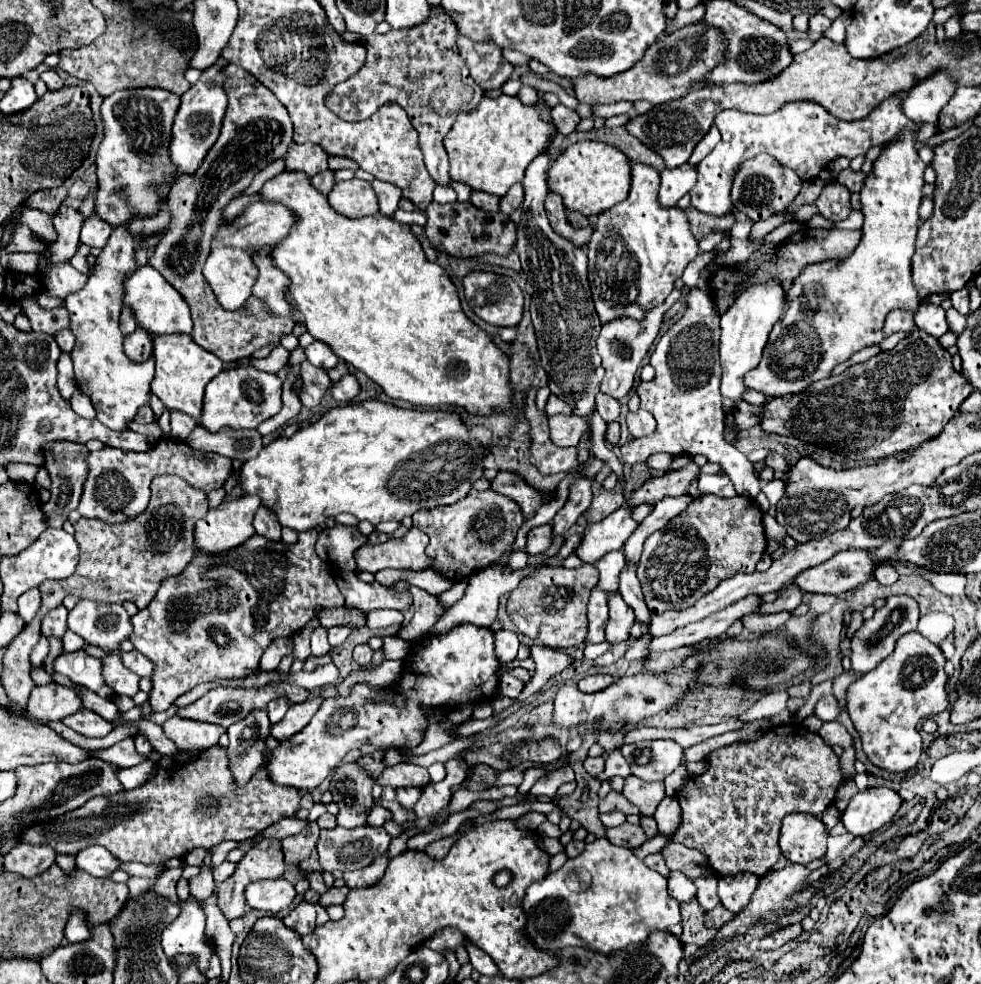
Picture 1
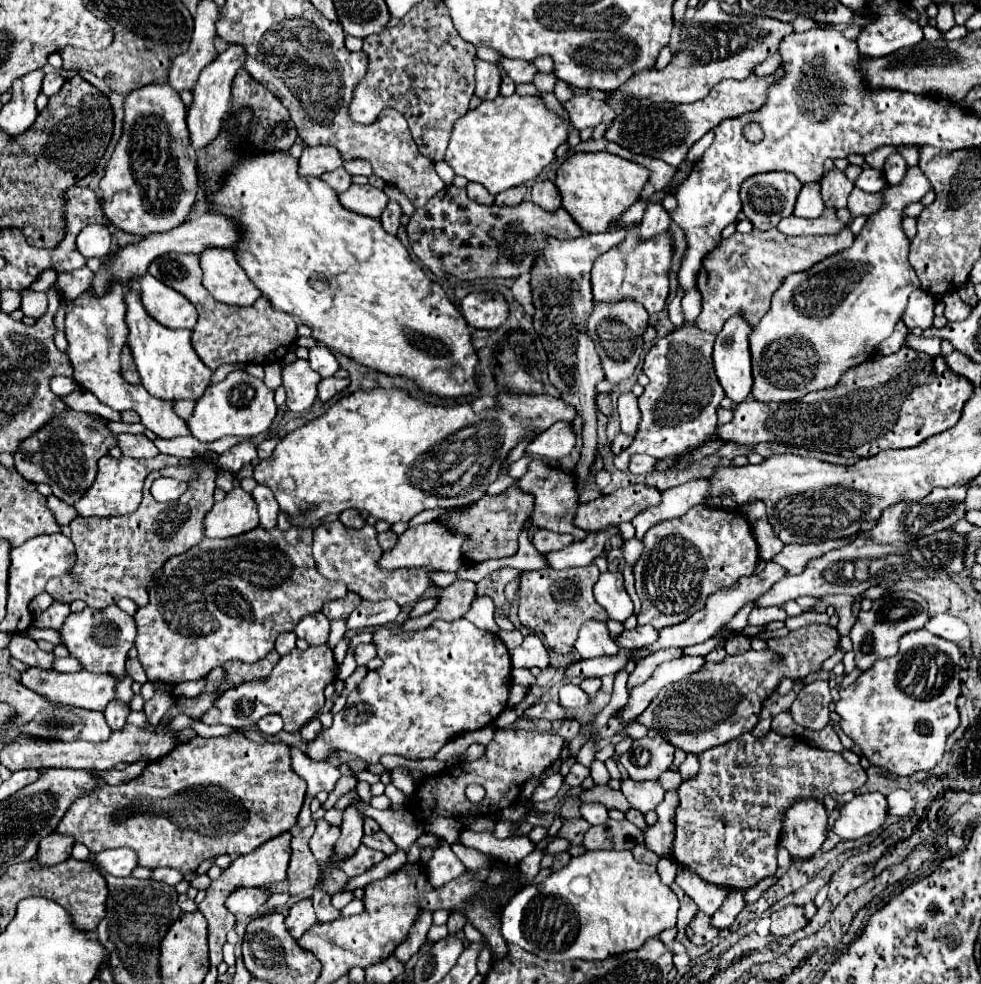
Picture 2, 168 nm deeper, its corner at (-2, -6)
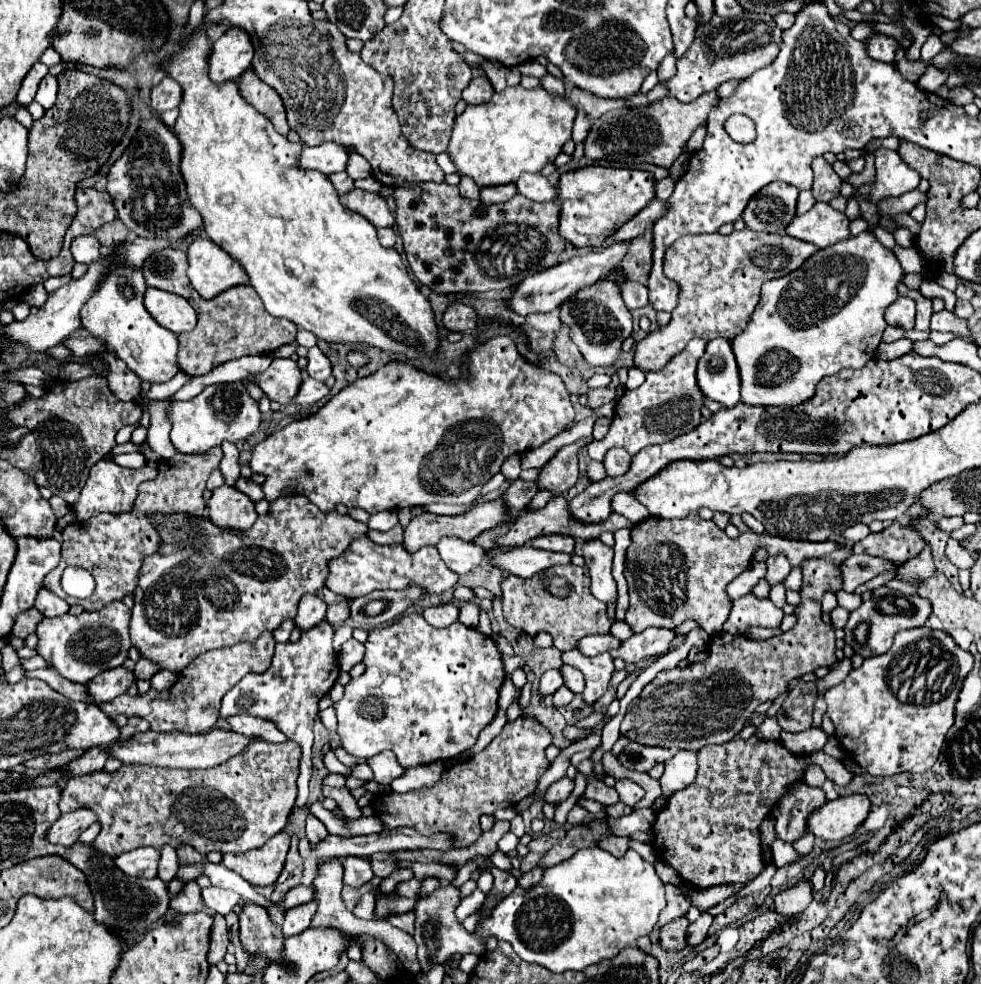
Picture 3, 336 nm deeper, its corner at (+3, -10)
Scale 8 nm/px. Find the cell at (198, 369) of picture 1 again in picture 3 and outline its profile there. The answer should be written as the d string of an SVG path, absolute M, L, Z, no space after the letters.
M111 266L107 278L99 282L99 290L91 294L87 304L83 304L81 326L95 338L103 340L113 352L141 378L151 384L161 384L171 380L177 372L177 334L163 328L153 320L153 316L143 306L143 294L147 290L141 270L135 266Z

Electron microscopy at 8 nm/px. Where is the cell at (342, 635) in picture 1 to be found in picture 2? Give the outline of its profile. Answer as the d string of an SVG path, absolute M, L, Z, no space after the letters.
M362 600L362 604L348 616L346 628L348 630L372 630L386 624L392 624L400 612L400 606L394 600L380 600L380 602L368 602Z

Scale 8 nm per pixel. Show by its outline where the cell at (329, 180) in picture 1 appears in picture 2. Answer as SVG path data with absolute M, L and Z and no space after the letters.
M338 168L338 170L332 170L332 172L328 172L328 174L322 174L322 180L334 190L334 192L344 192L344 190L348 190L350 188L350 180L352 180L352 176L344 170L344 168Z

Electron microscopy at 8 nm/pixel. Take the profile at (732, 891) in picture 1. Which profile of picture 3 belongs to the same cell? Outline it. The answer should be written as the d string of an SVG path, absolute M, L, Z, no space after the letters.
M701 914L701 918L697 922L689 924L689 928L687 928L687 946L693 946L693 942L695 944L703 942L703 938L707 936L707 928L711 926L711 922L713 922L711 914Z

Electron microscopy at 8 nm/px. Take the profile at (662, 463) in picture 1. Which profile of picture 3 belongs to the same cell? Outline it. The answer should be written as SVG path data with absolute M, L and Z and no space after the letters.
M611 448L607 454L605 454L605 470L607 470L607 476L615 478L615 476L623 476L629 466L631 466L631 456L627 454L627 450L623 448Z

